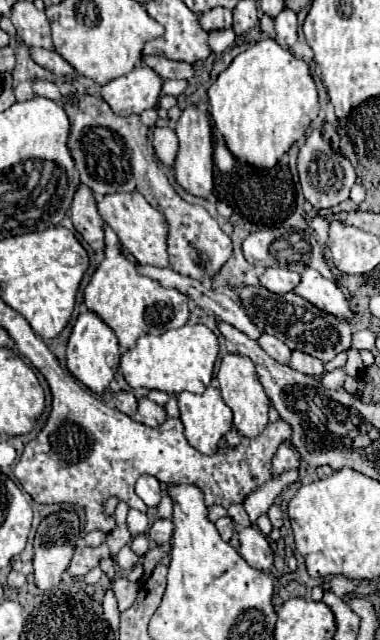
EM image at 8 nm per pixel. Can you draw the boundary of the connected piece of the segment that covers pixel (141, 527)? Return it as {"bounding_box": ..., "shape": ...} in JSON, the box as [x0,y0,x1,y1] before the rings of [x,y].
{"bounding_box":[127,510,147,536],"shape":[[[131,510],[129,516],[127,516],[127,526],[129,526],[131,536],[145,534],[147,532],[147,516],[143,512],[139,512],[139,510]]]}

